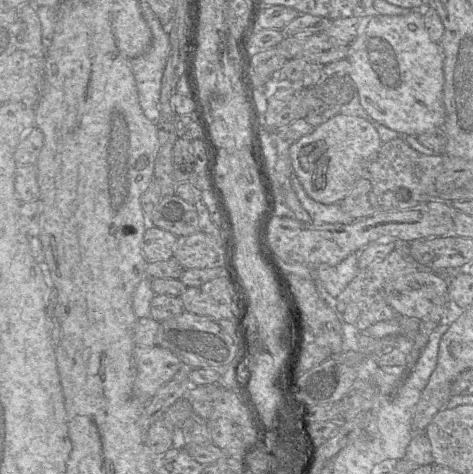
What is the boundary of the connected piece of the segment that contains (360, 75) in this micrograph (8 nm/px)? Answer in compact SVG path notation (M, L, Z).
M413 12L400 16L387 16L387 15L364 15L364 16L372 16L372 18L367 24L365 31L362 34L359 34L356 37L356 39L349 45L348 55L346 57L346 59L350 63L349 76L356 85L361 106L374 120L383 124L387 128L415 137L418 137L420 134L432 128L443 126L444 117L445 117L445 106L443 101L444 58L440 44L433 42L430 39L427 31L425 30L423 16Z

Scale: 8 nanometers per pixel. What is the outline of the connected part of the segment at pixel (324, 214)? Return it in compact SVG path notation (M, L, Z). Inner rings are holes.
M292 171L291 185L298 200L308 212L314 224L341 223L352 224L355 219L347 214L339 203L322 204L308 196L299 179Z

